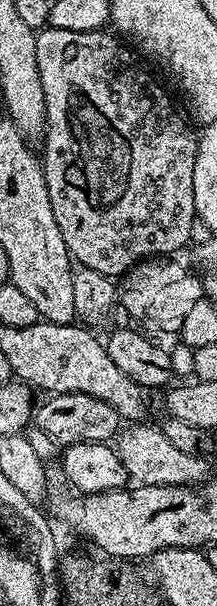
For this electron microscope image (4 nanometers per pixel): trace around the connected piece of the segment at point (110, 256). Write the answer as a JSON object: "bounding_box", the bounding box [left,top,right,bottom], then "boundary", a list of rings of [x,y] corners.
{"bounding_box":[36,26,199,277],"boundary":[[[47,26],[37,32],[36,69],[40,69],[40,85],[44,85],[44,105],[46,106],[46,159],[41,160],[42,173],[48,185],[48,197],[52,201],[52,213],[56,217],[56,225],[60,225],[60,233],[64,237],[64,245],[70,250],[71,260],[75,264],[96,269],[96,273],[104,273],[111,277],[122,277],[134,264],[151,257],[170,257],[177,247],[182,247],[190,239],[196,225],[196,214],[193,201],[193,170],[196,168],[199,136],[195,128],[184,118],[183,112],[174,108],[170,95],[149,75],[134,64],[135,52],[125,47],[127,44],[113,34],[105,35],[105,30],[73,31],[72,29],[56,29]]]}

